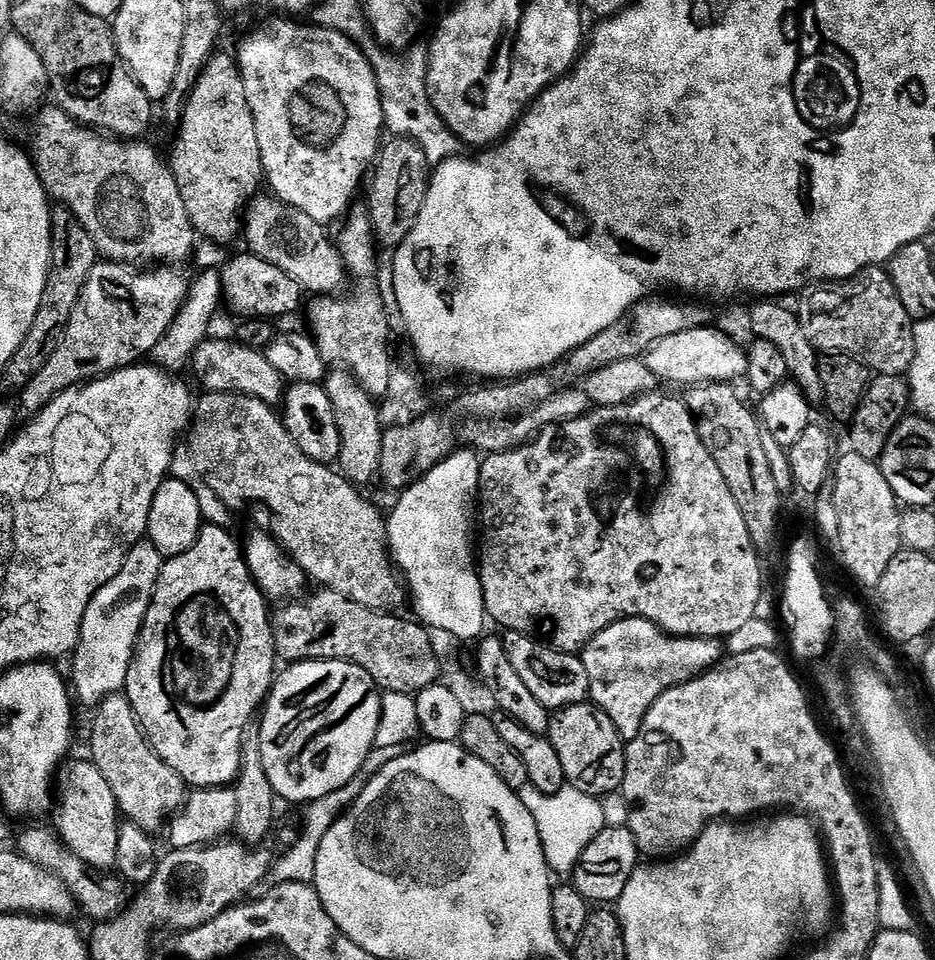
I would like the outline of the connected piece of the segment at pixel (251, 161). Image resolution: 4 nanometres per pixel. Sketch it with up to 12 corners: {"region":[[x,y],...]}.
{"region":[[217,51],[170,156],[203,239],[228,244],[265,183],[237,57]]}

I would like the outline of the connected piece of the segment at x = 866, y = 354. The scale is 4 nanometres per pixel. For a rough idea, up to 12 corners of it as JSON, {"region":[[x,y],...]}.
{"region":[[883,267],[798,307],[821,353],[904,376],[914,321]]}

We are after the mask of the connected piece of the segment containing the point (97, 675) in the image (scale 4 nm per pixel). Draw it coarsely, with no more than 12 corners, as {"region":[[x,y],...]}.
{"region":[[138,541],[70,657],[89,710],[125,691],[165,559]]}

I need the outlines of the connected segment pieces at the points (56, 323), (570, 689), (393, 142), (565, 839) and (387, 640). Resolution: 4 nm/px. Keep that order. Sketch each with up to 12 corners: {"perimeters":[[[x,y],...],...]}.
{"perimeters":[[[71,210],[52,214],[52,277],[3,373],[23,393],[64,341],[98,263]],[[520,632],[502,636],[510,666],[549,710],[582,704],[579,655]],[[418,142],[381,147],[367,185],[372,232],[399,248],[433,165]],[[567,784],[520,801],[535,820],[549,869],[569,875],[607,825],[599,799]],[[336,591],[273,613],[277,659],[362,666],[381,693],[437,683],[428,628]]]}

